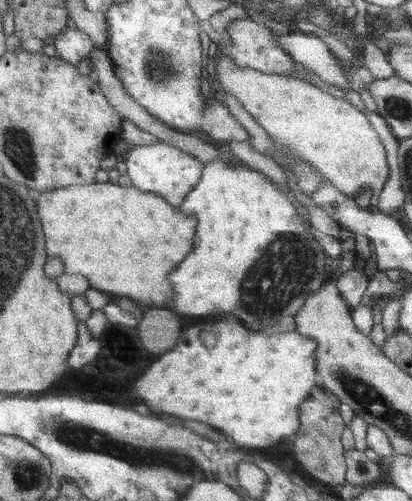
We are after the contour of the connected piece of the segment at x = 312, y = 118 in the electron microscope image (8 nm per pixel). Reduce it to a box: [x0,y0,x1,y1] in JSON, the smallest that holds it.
[213,48,388,197]

